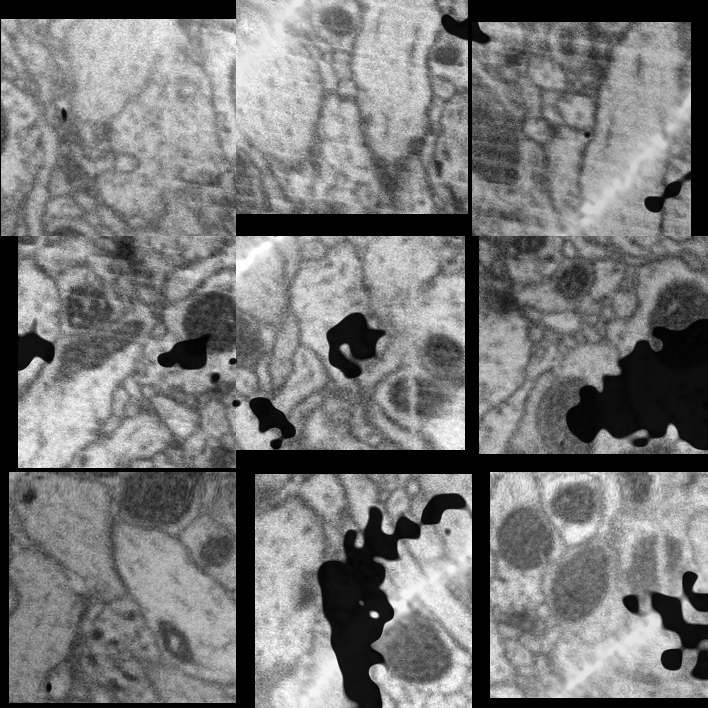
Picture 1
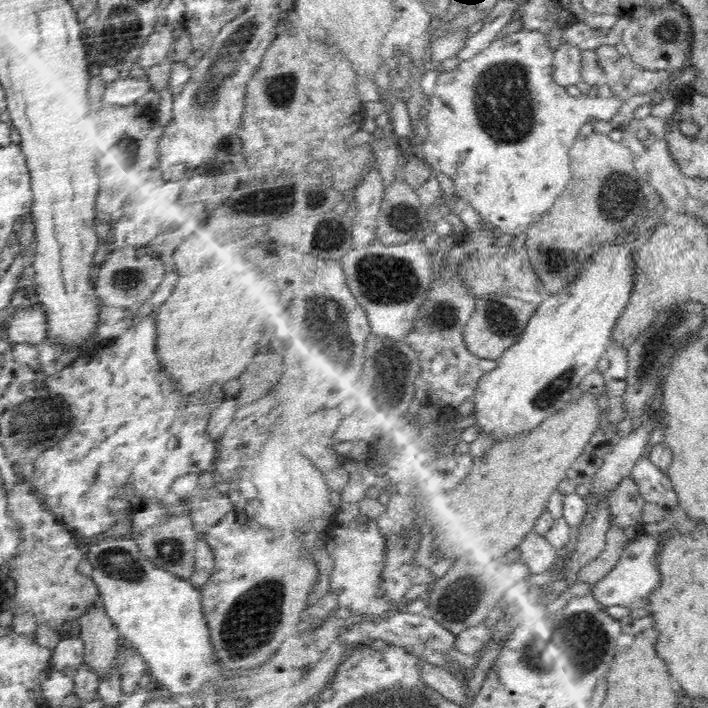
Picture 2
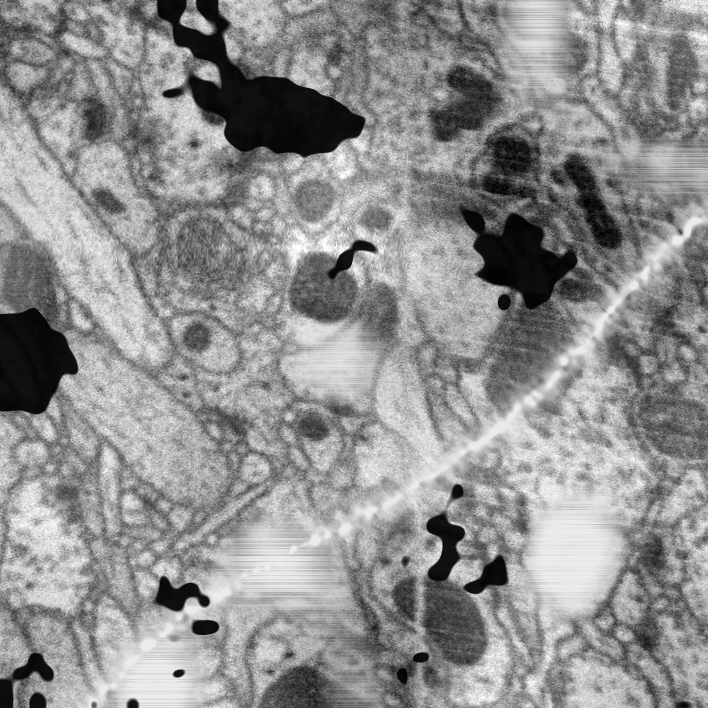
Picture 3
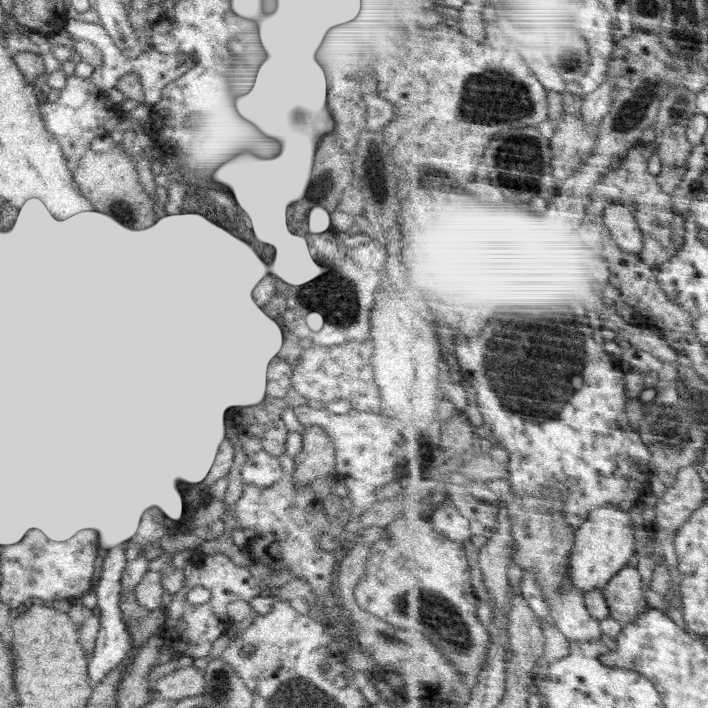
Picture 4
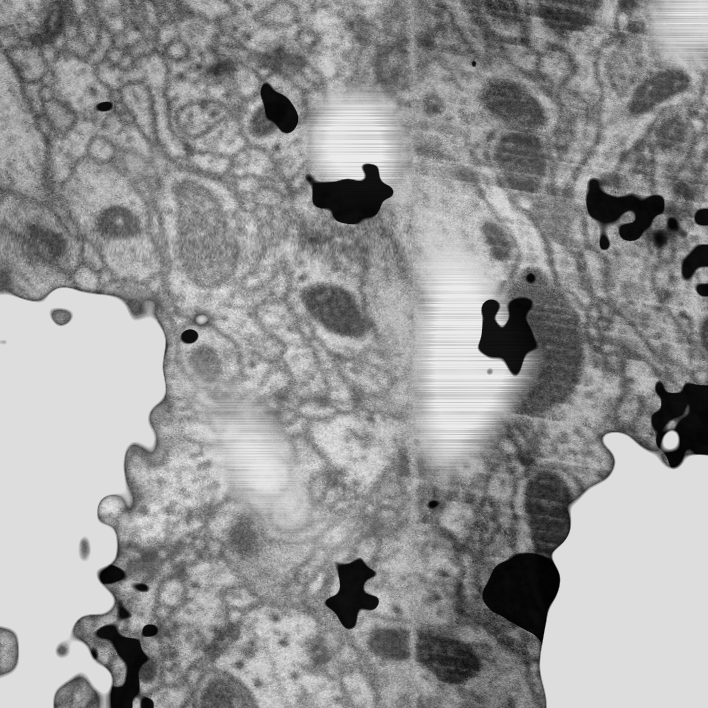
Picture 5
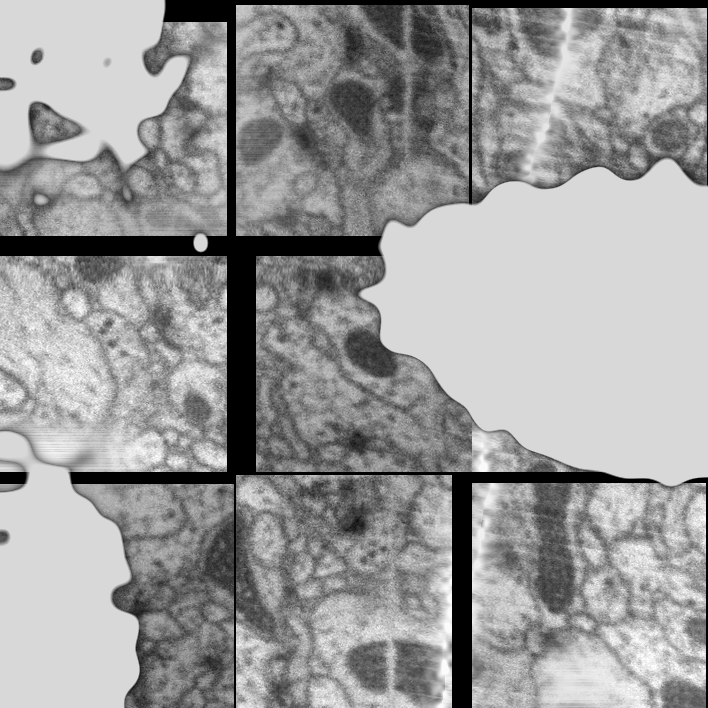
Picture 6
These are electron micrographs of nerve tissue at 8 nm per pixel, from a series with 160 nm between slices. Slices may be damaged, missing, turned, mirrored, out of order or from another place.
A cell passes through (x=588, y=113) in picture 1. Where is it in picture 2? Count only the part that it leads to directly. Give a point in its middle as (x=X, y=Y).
(x=120, y=92)

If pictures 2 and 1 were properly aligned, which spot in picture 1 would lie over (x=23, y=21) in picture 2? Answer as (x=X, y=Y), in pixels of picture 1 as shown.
(x=664, y=40)

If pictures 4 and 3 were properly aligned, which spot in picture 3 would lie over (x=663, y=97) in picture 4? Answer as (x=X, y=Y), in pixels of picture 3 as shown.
(x=657, y=102)

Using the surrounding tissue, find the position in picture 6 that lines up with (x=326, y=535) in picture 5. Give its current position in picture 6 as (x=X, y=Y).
(x=304, y=548)

